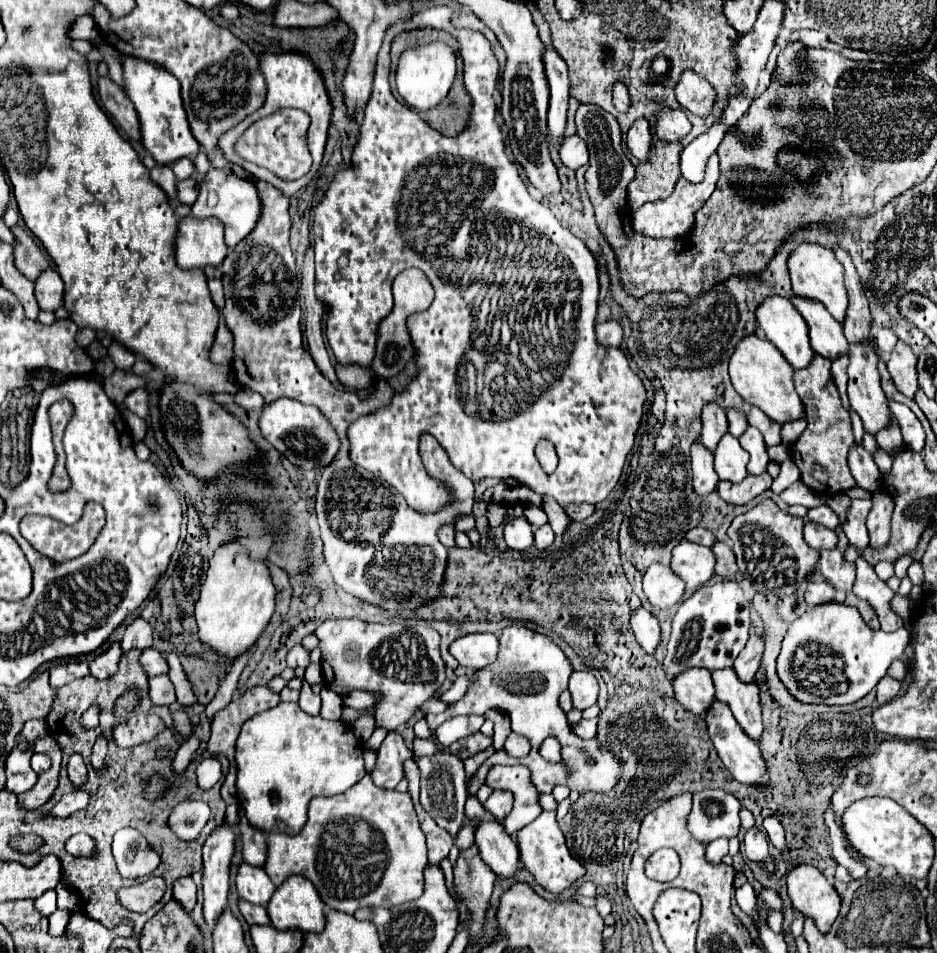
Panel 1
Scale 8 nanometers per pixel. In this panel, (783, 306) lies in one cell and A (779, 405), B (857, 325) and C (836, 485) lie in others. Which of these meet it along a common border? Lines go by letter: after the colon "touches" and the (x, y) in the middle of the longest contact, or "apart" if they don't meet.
A: touches (777, 348)
B: apart
C: touches (807, 365)

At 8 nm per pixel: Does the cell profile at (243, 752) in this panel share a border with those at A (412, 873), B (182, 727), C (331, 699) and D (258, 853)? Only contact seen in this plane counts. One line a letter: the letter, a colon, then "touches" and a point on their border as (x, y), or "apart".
A: touches (307, 809)
B: apart
C: touches (328, 719)
D: touches (254, 825)

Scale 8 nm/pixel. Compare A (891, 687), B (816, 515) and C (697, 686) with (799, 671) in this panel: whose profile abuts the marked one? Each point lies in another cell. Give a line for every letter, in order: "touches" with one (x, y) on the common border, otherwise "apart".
A: touches (878, 680)
B: apart
C: apart

